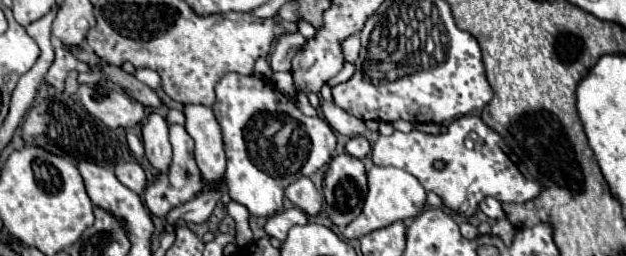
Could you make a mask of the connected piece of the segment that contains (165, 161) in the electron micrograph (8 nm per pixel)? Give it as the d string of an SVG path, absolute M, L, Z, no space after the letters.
M151 113L141 123L145 155L157 171L165 171L171 163L171 143L169 125L159 113Z

